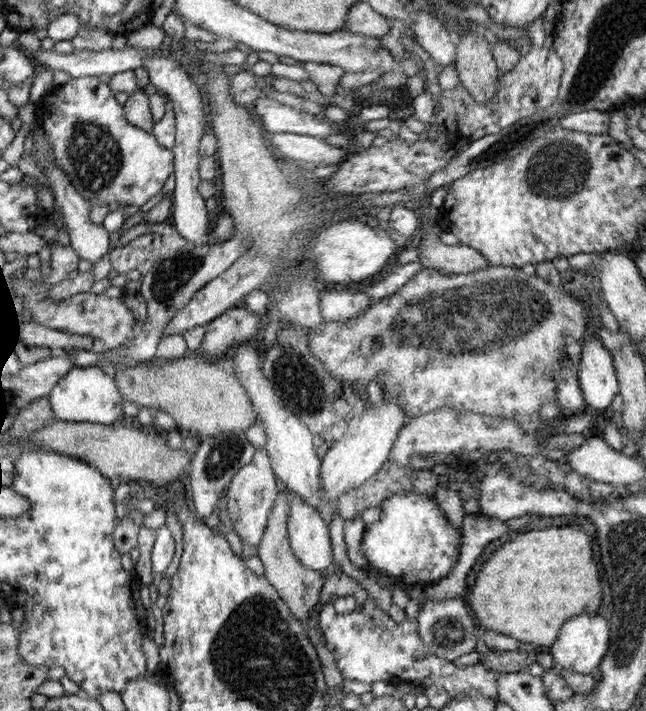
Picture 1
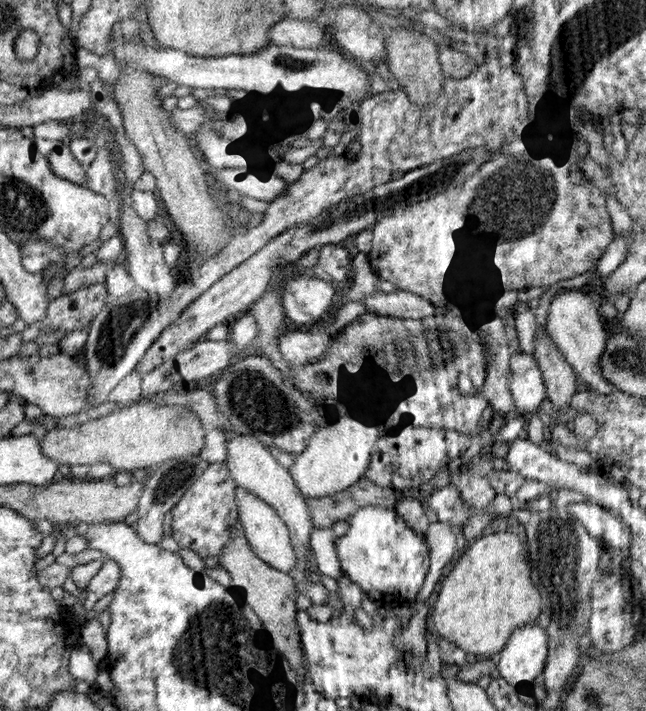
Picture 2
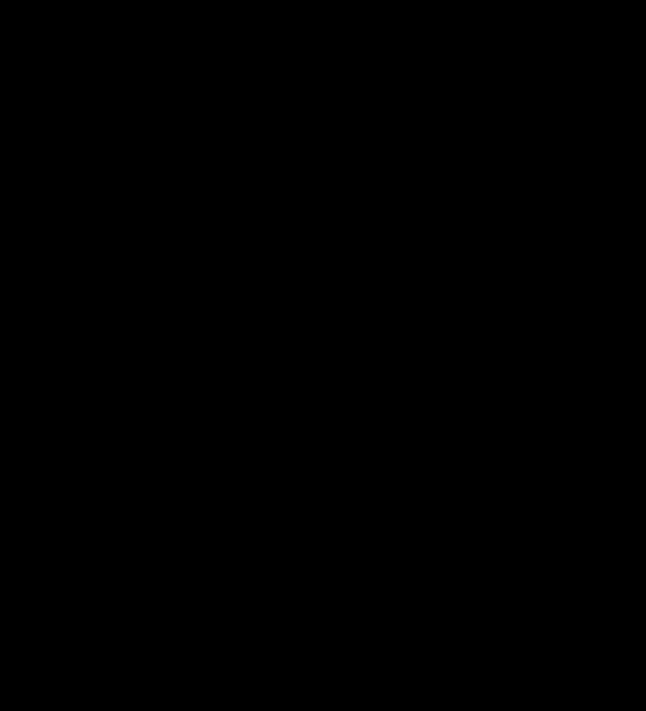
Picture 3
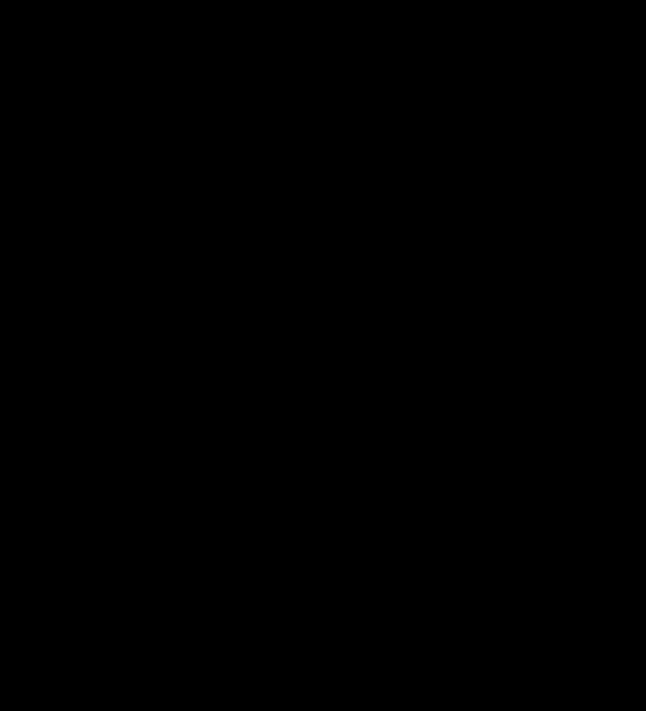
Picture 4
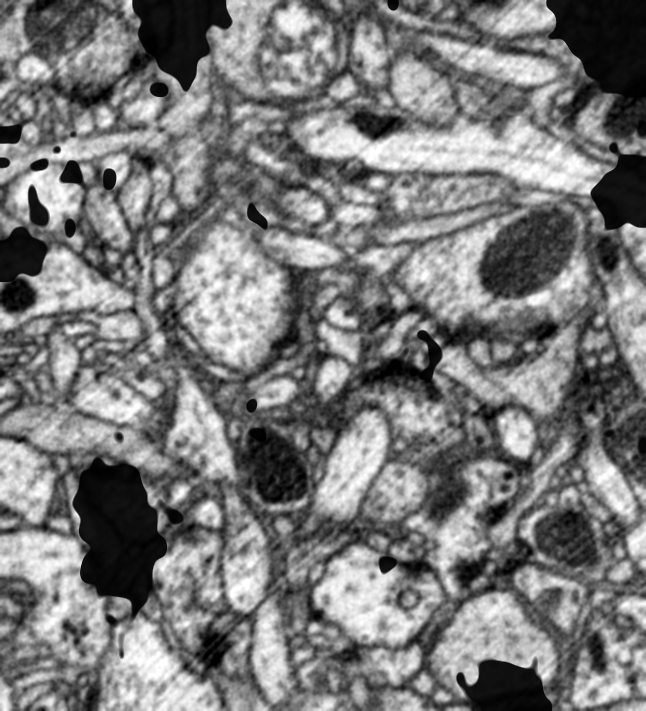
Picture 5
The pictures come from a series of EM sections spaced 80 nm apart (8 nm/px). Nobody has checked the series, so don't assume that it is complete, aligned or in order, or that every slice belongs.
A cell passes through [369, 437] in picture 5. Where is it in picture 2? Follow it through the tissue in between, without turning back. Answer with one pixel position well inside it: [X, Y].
[338, 459]

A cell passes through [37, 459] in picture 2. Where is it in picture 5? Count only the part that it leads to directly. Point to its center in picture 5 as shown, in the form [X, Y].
[11, 473]

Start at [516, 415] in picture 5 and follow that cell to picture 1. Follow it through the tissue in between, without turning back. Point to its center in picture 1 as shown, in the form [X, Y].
[597, 376]

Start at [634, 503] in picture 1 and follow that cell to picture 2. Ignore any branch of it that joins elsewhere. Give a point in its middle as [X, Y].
[606, 527]

